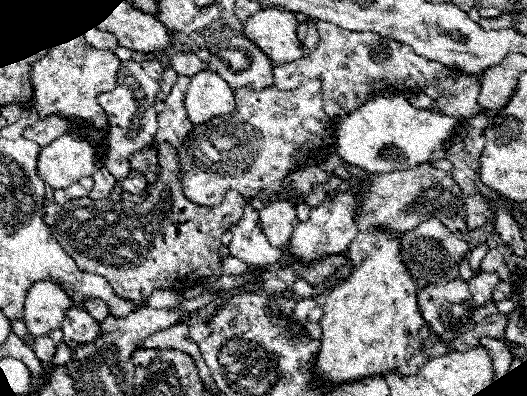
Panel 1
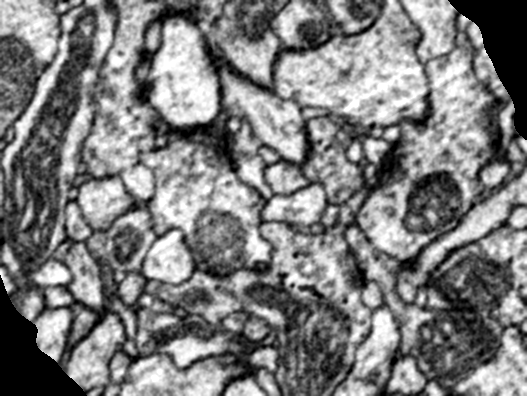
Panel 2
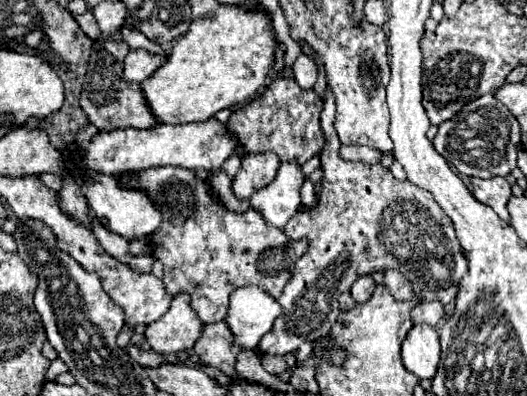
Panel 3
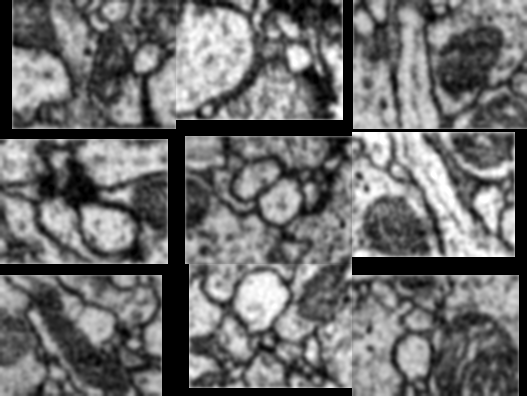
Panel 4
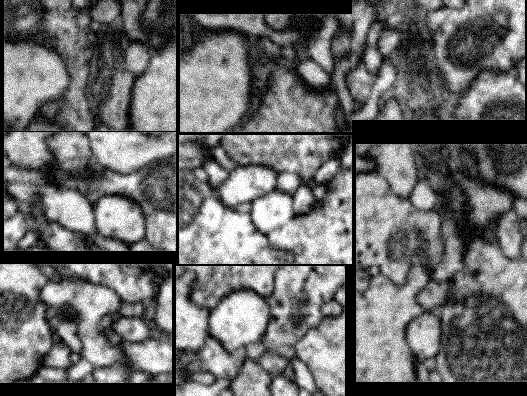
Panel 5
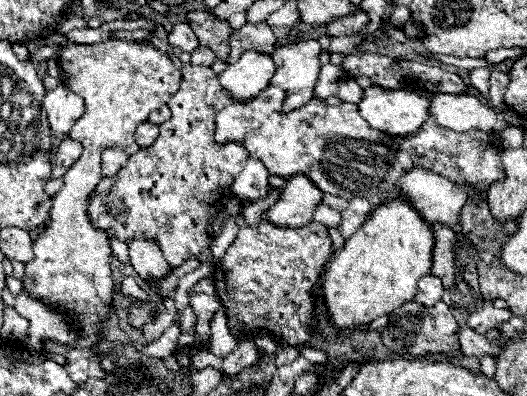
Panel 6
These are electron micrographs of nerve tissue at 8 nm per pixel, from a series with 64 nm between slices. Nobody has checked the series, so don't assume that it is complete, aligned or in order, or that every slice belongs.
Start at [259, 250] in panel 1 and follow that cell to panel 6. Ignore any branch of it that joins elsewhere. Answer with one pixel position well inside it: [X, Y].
[251, 182]

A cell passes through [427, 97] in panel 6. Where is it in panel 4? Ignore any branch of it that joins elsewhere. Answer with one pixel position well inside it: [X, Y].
[108, 230]

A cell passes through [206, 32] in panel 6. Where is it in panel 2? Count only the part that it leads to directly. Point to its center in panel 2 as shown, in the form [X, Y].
[83, 322]

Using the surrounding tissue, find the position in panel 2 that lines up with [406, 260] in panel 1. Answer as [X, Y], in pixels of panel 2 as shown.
[314, 51]

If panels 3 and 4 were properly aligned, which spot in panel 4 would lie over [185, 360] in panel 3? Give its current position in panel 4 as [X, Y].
[205, 347]

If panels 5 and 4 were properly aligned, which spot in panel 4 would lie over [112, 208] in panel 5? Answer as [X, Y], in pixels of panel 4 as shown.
[100, 224]

